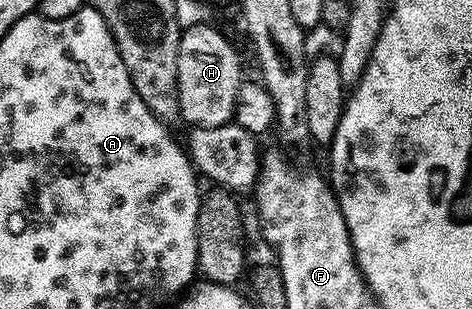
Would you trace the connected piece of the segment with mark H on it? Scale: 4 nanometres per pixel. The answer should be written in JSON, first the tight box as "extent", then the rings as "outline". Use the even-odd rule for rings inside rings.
{"extent":[177,21,245,127],"outline":[[[211,21],[182,28],[177,49],[177,89],[182,122],[191,127],[216,127],[235,118],[237,89],[245,82],[235,47]]]}

